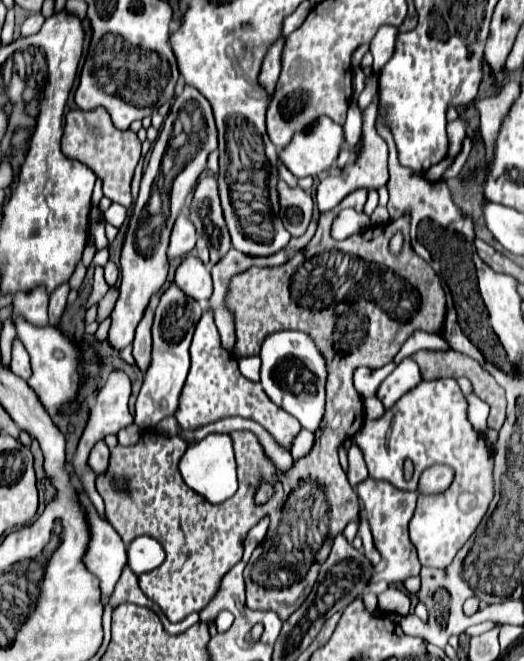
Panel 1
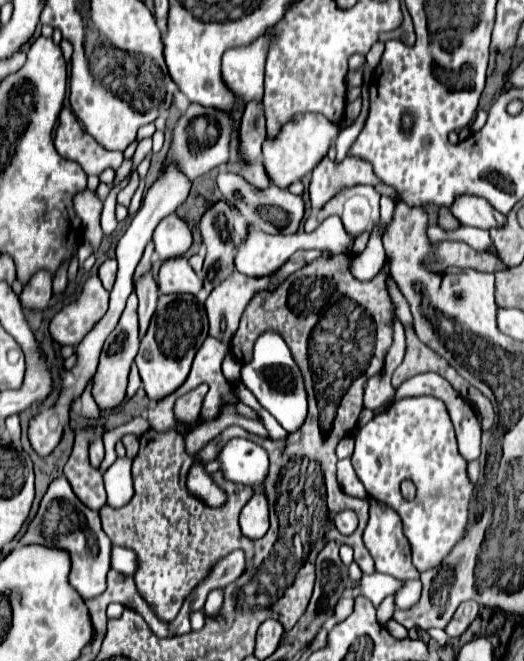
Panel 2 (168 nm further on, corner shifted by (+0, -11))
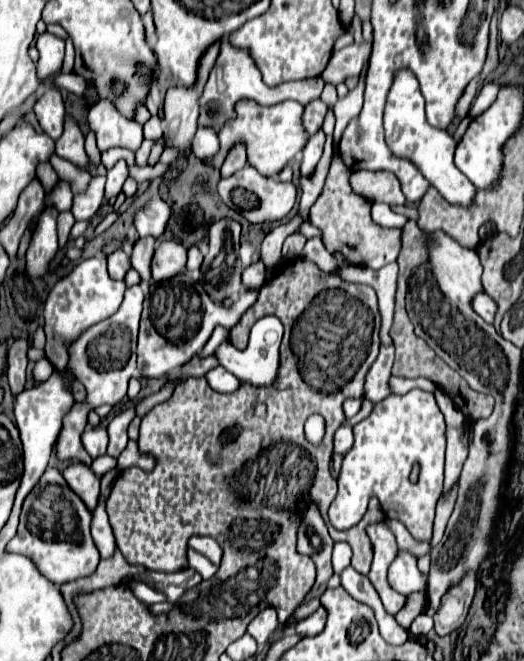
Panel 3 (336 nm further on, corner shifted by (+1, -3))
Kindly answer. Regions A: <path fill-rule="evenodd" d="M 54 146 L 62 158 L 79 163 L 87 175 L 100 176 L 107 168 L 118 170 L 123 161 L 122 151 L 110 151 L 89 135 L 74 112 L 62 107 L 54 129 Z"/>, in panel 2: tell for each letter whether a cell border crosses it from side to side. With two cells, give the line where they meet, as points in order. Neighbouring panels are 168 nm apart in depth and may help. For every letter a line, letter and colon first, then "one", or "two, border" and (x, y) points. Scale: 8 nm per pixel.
A: one

